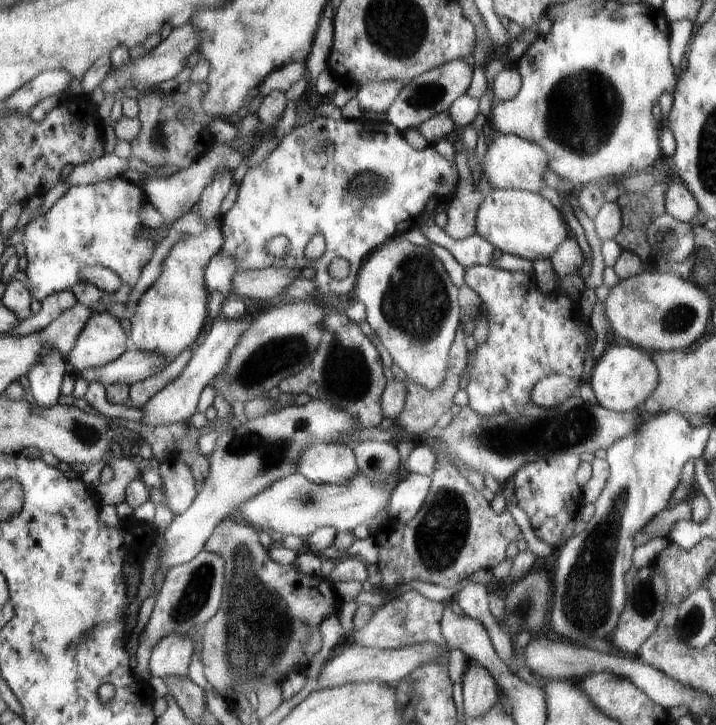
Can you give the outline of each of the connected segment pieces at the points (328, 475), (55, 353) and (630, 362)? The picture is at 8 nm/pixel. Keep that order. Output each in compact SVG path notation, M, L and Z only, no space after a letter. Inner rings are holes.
M346 444L313 445L299 460L297 475L310 483L346 485L359 474L356 456Z
M51 349L50 352L28 376L37 403L46 408L54 408L59 404L68 374L66 357L57 349Z
M615 344L604 352L600 361L596 362L588 380L597 400L597 403L612 412L632 412L640 410L646 399L653 394L660 384L660 376L657 365L652 356L645 350L630 345Z

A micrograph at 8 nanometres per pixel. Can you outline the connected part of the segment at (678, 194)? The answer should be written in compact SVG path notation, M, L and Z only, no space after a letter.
M675 180L665 194L665 212L685 223L696 220L699 208L693 193L685 184Z

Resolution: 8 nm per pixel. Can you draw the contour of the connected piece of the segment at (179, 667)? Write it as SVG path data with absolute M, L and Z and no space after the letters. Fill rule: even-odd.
M185 635L163 638L154 649L151 658L153 676L164 680L170 677L187 677L194 658L194 642Z

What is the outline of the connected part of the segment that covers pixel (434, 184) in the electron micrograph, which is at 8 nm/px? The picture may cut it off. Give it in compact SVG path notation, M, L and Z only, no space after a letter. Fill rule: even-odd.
M316 117L298 124L280 140L280 144L275 146L264 162L256 168L248 169L245 174L233 206L219 218L219 229L225 238L221 253L232 255L239 262L237 270L286 267L302 271L304 268L314 268L318 297L348 294L357 284L358 270L364 264L364 256L384 244L390 236L396 237L396 234L406 232L410 218L412 222L420 222L432 194L438 196L438 200L446 198L460 182L457 163L445 159L433 144L423 149L413 148L402 136L398 138L398 132L392 126L386 132L386 123L386 120L374 123L362 118L335 121L327 117ZM316 145L322 150L322 155L326 155L324 162L328 162L328 166L324 168L310 166L315 161L309 155L309 148ZM281 234L290 242L290 251L285 259L269 256L264 250L269 240ZM316 234L324 236L326 250L319 260L308 261L304 257L304 248ZM334 258L344 258L350 263L350 272L342 281L328 274L328 265Z

